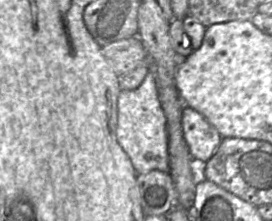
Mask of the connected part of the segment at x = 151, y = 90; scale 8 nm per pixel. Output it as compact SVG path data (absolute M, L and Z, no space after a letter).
M150 69L142 83L133 90L121 90L117 100L116 139L125 153L129 156L137 174L160 170L169 173L167 121L159 101L158 84L155 71Z

